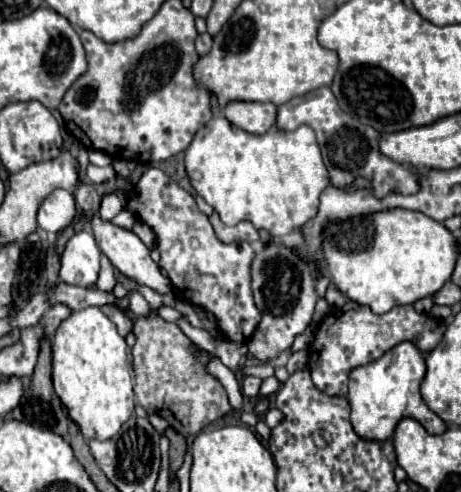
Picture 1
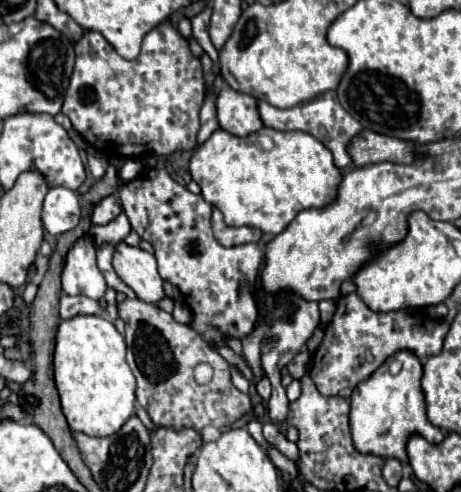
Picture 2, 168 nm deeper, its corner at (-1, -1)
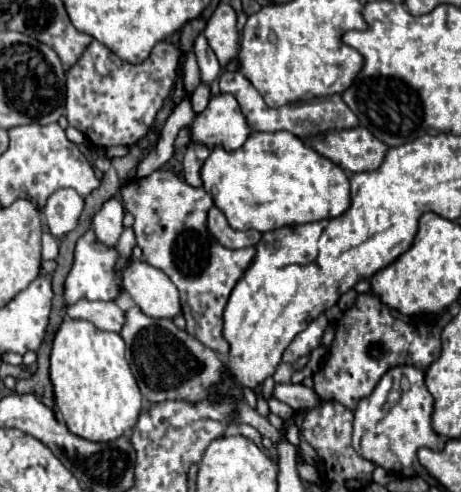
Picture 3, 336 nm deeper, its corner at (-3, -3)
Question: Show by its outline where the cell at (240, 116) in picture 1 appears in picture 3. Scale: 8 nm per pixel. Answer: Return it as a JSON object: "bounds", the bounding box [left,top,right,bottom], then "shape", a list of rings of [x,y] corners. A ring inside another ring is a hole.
{"bounds":[189,95,251,151],"shape":[[[233,95],[211,97],[209,105],[189,123],[189,131],[191,143],[199,141],[209,149],[219,145],[225,151],[239,149],[251,133],[247,119],[243,117]]]}

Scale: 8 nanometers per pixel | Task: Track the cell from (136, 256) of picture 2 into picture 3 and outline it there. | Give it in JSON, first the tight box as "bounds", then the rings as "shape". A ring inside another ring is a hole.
{"bounds":[123,261,181,319],"shape":[[[143,261],[129,263],[129,267],[123,273],[123,289],[149,317],[173,319],[181,313],[177,287],[163,271]]]}

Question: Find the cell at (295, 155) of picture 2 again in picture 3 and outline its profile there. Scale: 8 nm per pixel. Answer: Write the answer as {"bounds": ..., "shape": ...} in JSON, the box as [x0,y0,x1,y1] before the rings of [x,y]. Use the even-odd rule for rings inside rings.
{"bounds":[201,131,351,233],"shape":[[[289,131],[277,133],[251,133],[243,147],[227,153],[223,147],[215,147],[201,169],[205,191],[213,197],[215,205],[225,213],[231,227],[237,231],[255,229],[259,233],[275,231],[281,227],[303,225],[311,221],[339,217],[351,205],[349,197],[349,175],[329,159],[321,157],[313,149],[305,147],[303,141]]]}

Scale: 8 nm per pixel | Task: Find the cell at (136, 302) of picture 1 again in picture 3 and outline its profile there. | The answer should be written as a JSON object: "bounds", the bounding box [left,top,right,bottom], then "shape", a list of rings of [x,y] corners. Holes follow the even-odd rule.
{"bounds":[93,197,125,247],"shape":[[[113,197],[107,203],[103,203],[103,207],[93,217],[95,235],[107,247],[115,247],[123,233],[123,213],[125,211],[121,199]]]}

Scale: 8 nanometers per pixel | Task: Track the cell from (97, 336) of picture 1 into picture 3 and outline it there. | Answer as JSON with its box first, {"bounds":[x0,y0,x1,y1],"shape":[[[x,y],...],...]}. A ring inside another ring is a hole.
{"bounds":[49,317,141,443],"shape":[[[67,317],[53,339],[49,377],[55,407],[73,435],[107,443],[119,439],[137,423],[141,393],[125,359],[125,341],[119,333],[101,331],[89,321]]]}

